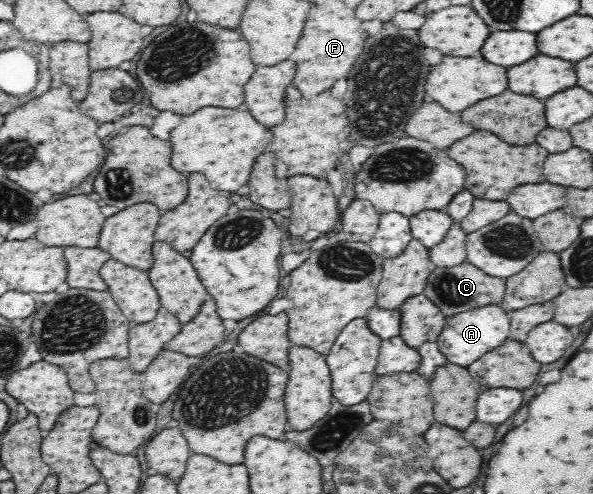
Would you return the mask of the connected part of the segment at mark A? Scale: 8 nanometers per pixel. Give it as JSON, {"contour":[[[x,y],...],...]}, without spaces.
{"contour":[[[482,306],[477,310],[467,310],[447,318],[447,324],[439,336],[439,350],[447,356],[449,362],[459,366],[469,366],[479,360],[483,354],[501,346],[509,338],[509,314],[501,306]]]}

